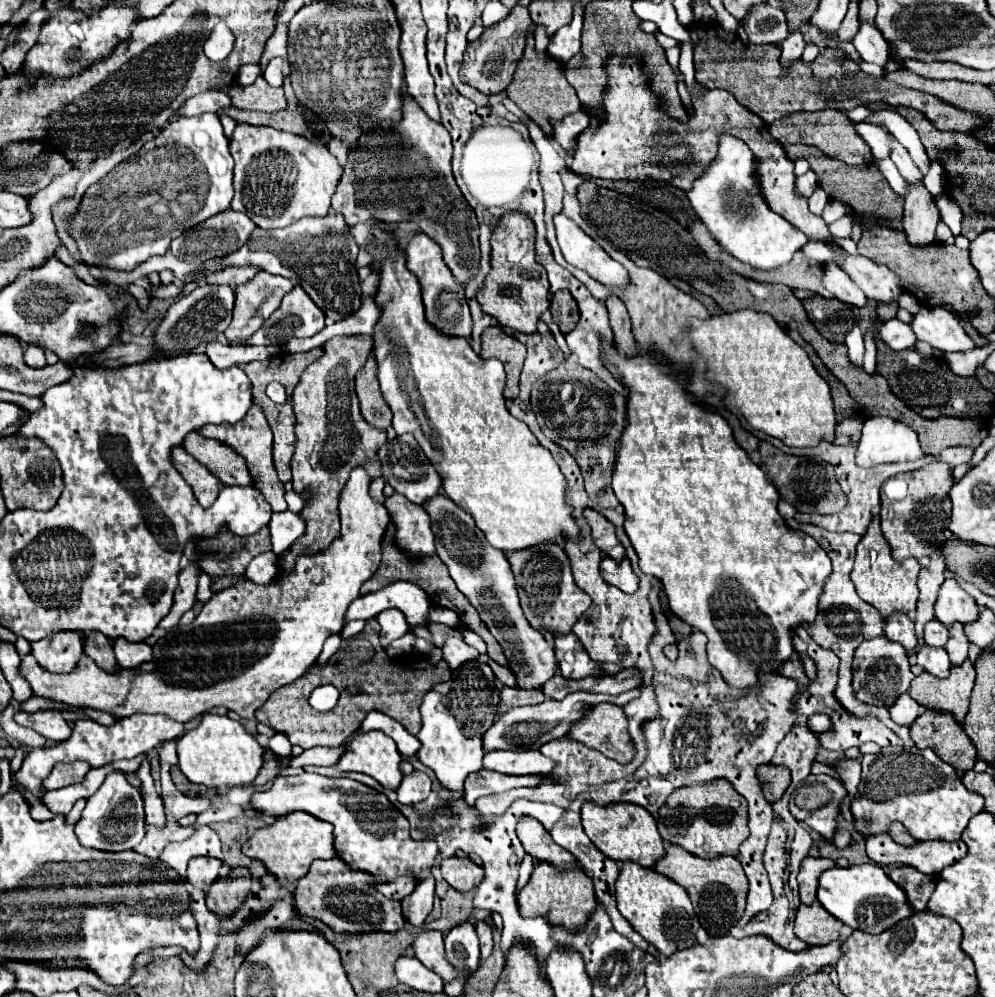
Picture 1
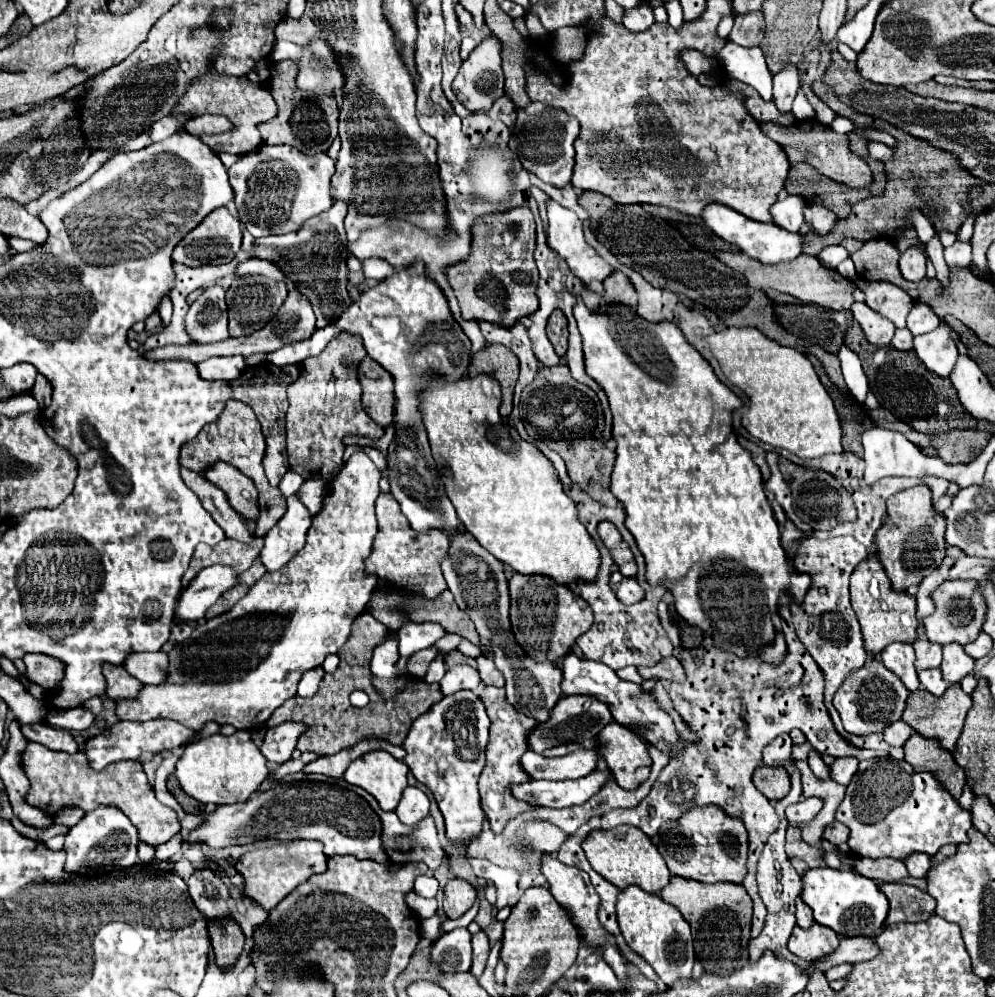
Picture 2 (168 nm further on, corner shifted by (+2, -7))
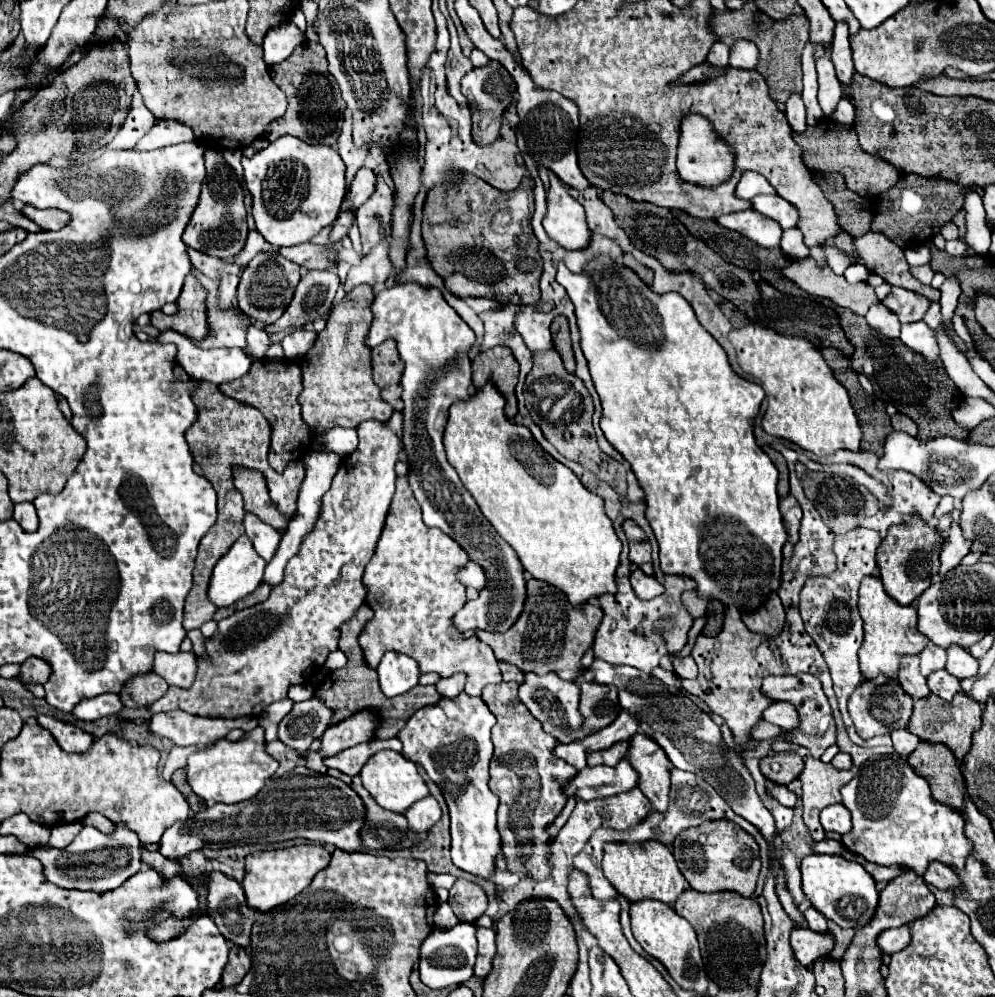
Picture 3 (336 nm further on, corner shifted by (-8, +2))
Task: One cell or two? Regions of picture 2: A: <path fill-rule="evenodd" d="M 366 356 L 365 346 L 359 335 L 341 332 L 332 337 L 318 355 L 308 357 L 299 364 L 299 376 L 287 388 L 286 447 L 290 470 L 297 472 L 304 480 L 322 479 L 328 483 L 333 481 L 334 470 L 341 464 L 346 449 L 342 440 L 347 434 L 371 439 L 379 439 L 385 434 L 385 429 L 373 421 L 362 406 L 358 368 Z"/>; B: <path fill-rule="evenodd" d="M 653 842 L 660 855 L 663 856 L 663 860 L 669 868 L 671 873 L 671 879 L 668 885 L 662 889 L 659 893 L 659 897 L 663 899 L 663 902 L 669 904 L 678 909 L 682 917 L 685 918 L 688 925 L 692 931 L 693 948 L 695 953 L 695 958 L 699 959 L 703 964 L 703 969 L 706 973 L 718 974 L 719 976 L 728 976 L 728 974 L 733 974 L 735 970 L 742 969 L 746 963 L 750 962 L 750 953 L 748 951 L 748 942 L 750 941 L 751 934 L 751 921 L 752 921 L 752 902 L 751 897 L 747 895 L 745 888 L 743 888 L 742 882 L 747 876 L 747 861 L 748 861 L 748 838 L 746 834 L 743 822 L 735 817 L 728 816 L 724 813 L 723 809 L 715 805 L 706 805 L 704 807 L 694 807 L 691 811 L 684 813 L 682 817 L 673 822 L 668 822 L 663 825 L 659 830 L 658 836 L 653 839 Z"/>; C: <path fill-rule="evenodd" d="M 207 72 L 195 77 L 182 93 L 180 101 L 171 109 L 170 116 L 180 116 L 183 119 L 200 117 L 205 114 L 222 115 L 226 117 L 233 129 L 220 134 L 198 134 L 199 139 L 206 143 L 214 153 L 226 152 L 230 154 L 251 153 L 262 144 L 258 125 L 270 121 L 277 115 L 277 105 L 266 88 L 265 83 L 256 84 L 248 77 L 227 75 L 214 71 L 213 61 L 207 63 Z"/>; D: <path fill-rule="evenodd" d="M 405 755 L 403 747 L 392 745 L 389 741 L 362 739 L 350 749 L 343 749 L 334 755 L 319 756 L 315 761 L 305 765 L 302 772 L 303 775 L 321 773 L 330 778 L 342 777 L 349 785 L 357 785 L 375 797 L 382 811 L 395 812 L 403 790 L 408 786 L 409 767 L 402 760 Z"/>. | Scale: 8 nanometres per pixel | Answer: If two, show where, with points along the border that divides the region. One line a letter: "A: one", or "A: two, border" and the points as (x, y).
A: one
B: two, border (671, 876), (682, 876), (707, 883), (729, 881), (741, 884)
C: one
D: two, border (401, 760), (386, 750), (370, 750), (355, 758), (346, 767), (343, 777)

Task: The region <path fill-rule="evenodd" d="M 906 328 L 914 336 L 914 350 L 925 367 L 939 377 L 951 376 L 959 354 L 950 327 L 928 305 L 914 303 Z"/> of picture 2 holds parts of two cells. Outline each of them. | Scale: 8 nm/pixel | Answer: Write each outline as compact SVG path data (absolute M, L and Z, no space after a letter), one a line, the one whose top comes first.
M914 303L906 319L906 328L913 336L923 335L937 328L941 320L935 312L924 303Z
M943 321L928 333L914 336L914 350L925 367L942 378L948 378L958 361L956 341Z

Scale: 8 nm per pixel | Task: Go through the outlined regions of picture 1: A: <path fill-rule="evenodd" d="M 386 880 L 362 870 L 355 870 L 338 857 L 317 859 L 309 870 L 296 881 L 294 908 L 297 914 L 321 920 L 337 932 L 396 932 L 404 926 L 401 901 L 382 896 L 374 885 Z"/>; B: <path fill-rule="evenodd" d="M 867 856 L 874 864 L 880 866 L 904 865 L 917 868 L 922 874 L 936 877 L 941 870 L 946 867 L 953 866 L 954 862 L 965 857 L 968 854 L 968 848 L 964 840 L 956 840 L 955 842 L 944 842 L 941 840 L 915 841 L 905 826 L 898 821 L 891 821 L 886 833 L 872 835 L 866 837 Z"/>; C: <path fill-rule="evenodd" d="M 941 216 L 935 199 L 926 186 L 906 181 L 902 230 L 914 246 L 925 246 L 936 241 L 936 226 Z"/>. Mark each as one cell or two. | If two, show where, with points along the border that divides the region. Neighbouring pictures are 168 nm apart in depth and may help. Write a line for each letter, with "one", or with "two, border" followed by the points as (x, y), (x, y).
A: one
B: two, border (887, 831), (898, 843), (904, 845), (916, 843)
C: one

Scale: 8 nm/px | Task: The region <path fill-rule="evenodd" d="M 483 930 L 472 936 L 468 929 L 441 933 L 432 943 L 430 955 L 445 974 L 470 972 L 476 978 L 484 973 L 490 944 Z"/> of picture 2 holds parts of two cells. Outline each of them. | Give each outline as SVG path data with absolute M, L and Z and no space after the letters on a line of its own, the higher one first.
M468 929L441 933L432 943L430 955L445 974L470 972L472 964L472 934Z
M483 930L472 936L472 964L470 973L476 978L484 973L488 961L490 944Z

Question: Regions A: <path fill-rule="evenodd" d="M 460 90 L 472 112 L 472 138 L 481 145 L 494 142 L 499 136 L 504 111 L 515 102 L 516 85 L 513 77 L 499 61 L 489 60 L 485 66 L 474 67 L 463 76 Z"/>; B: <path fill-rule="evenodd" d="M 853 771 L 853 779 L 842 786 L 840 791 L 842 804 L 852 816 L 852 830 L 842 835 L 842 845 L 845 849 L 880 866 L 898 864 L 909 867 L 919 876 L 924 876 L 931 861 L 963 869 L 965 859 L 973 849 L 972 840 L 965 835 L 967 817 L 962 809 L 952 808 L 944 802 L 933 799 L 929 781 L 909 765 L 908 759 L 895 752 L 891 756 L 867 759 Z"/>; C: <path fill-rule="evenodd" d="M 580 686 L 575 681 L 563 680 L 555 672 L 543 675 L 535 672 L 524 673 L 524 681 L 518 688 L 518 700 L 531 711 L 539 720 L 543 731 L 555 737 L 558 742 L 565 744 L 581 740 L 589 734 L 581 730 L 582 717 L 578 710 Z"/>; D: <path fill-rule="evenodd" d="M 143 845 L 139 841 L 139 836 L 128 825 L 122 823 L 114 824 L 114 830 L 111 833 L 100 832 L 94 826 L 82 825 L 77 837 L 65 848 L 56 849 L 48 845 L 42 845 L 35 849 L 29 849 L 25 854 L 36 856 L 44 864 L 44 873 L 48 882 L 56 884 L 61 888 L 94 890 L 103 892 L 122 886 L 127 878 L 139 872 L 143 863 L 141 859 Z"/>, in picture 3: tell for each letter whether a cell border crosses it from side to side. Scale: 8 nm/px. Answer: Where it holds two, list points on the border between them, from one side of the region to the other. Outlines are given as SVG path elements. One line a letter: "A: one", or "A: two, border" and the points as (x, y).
A: one
B: one
C: one
D: one

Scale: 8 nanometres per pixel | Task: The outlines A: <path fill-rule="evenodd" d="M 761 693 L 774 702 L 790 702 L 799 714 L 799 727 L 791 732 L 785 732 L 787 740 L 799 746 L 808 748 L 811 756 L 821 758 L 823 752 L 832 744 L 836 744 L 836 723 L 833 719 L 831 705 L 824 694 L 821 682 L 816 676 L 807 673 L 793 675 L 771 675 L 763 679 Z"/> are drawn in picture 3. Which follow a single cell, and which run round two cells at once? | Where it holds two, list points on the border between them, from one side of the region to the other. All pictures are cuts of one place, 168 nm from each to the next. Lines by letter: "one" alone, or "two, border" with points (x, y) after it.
A: one

